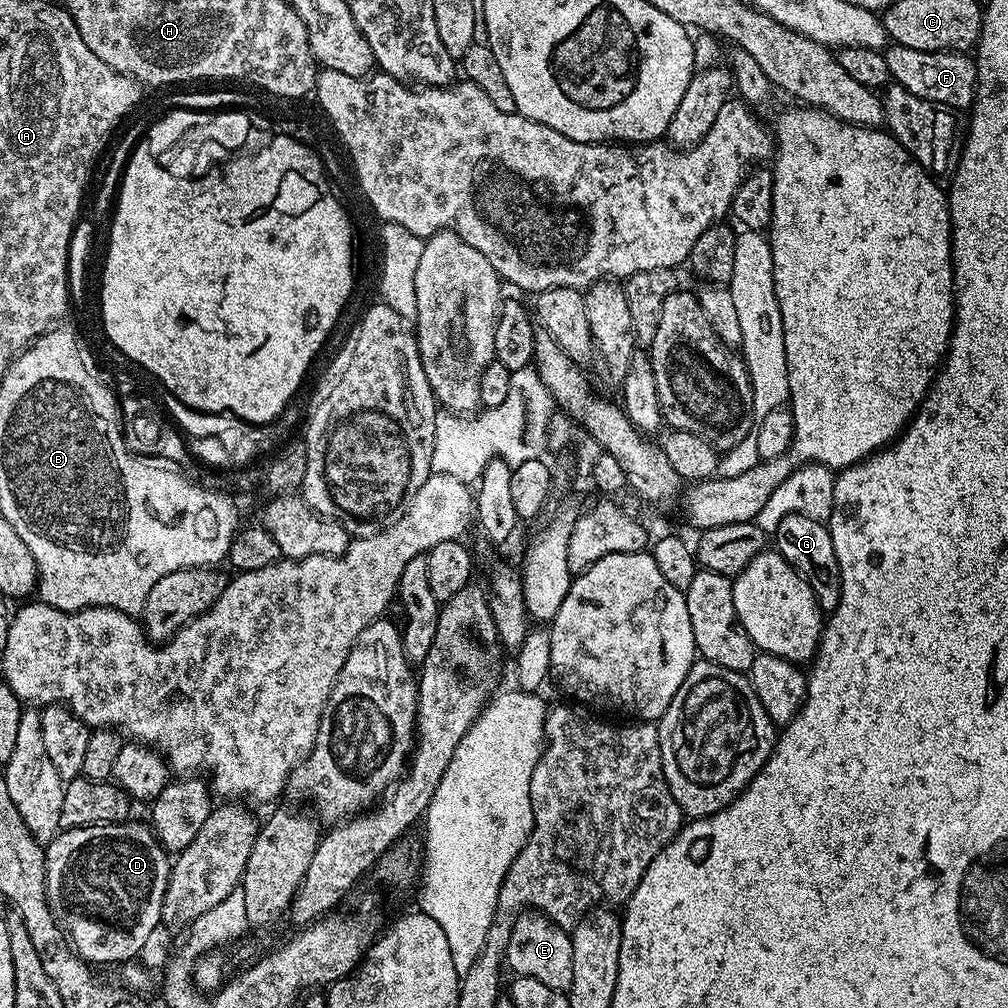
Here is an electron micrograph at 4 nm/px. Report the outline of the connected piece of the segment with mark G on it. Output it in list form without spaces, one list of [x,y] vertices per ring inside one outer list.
[[[786,514],[786,518],[778,522],[774,539],[776,539],[775,551],[779,552],[782,558],[786,558],[786,562],[790,562],[790,566],[794,566],[798,574],[802,574],[810,590],[814,590],[821,613],[831,614],[840,604],[842,582],[838,558],[834,554],[834,542],[827,523],[808,518],[806,514]]]

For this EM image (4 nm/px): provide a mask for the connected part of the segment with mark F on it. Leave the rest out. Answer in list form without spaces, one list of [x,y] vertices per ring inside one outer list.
[[[892,44],[883,53],[883,58],[892,80],[910,90],[910,94],[918,94],[918,98],[953,110],[971,109],[972,101],[976,98],[976,62],[971,55],[963,52],[910,50],[910,46]]]

